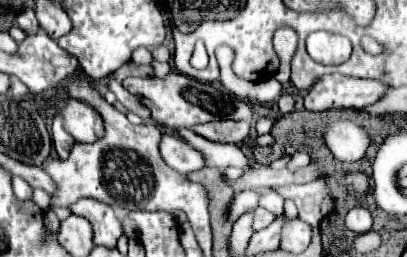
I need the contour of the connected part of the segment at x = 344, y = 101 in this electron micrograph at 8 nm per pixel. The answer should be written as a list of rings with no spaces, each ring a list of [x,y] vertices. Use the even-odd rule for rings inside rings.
[[[328,74],[320,78],[304,96],[304,108],[324,112],[328,108],[366,108],[388,92],[386,82],[368,78],[350,78],[342,74]]]

